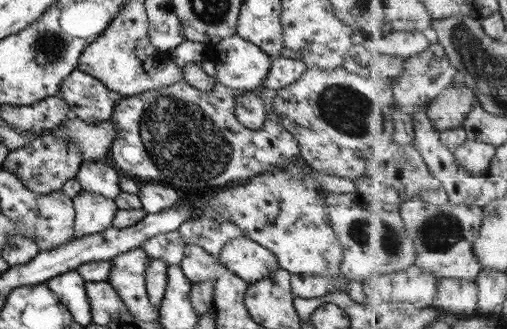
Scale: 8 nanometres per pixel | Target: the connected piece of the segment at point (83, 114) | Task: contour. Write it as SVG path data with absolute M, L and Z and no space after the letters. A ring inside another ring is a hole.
M73 69L61 82L59 98L72 108L72 116L83 122L103 122L111 116L113 105L125 97L105 88L90 74Z

